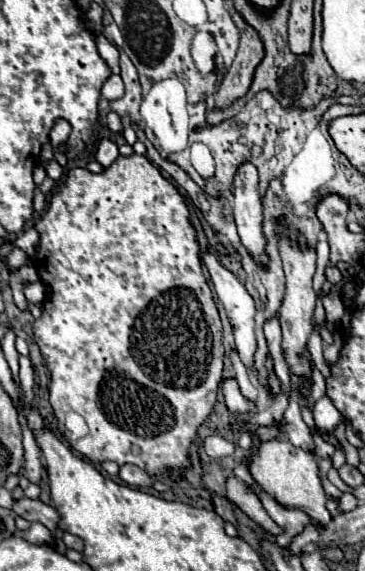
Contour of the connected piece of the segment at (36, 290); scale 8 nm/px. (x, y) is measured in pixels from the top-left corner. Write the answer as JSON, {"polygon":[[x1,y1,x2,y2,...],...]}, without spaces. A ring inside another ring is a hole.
{"polygon":[[33,282,33,284,23,286,23,294,25,294,25,300,29,302,29,306,35,306,35,304,39,306,45,300,45,288,41,282]]}

